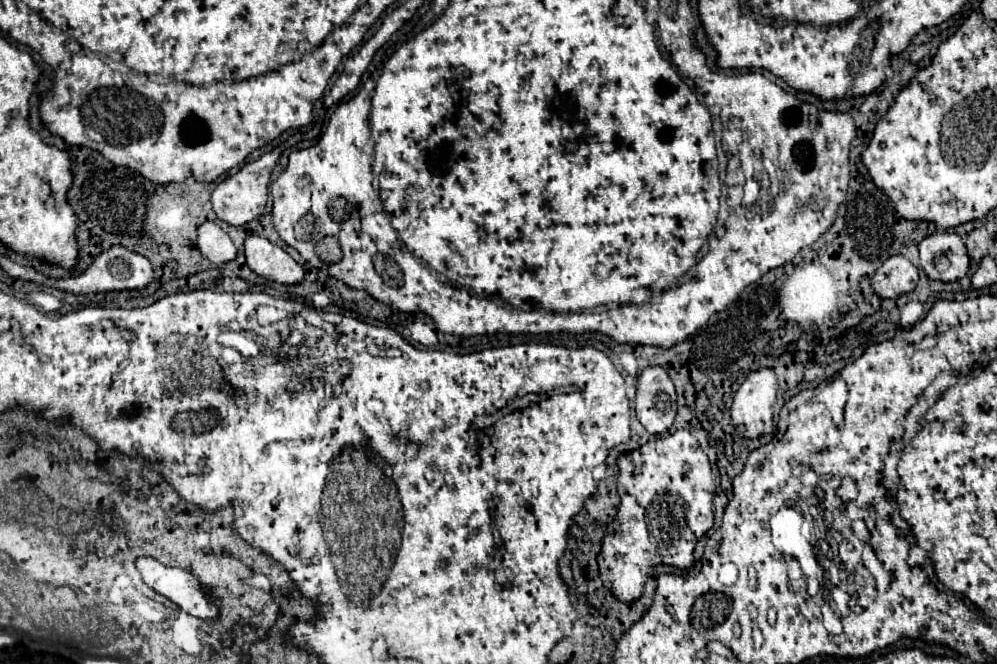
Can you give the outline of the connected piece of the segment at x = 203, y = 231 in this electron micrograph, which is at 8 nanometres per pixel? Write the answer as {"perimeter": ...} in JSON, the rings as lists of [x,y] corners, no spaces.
{"perimeter":[[[204,222],[198,228],[198,250],[214,264],[226,264],[236,258],[236,246],[230,236],[214,222]]]}

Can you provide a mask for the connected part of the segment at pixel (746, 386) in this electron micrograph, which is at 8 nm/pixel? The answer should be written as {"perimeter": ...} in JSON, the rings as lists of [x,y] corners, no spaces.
{"perimeter":[[[770,368],[750,372],[734,394],[730,408],[732,426],[744,438],[758,438],[770,434],[772,426],[772,406],[776,402],[778,380]]]}

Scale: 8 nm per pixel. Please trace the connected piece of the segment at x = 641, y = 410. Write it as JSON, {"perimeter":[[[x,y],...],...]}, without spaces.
{"perimeter":[[[648,366],[638,378],[636,416],[650,434],[664,434],[676,416],[676,390],[668,372]]]}

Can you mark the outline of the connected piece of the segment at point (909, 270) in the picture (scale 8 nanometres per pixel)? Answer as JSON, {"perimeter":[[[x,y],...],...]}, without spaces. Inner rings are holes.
{"perimeter":[[[904,256],[888,258],[872,278],[872,288],[880,298],[898,298],[916,288],[918,270]]]}

